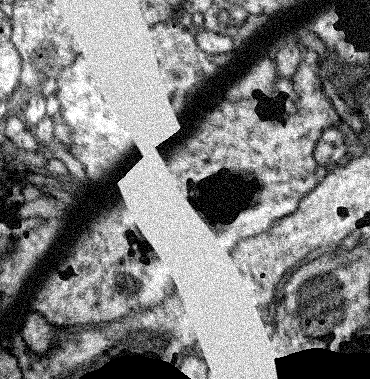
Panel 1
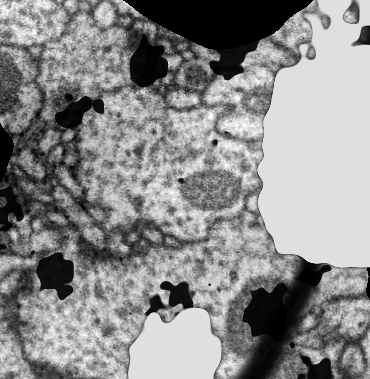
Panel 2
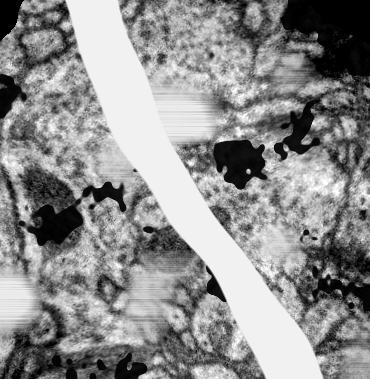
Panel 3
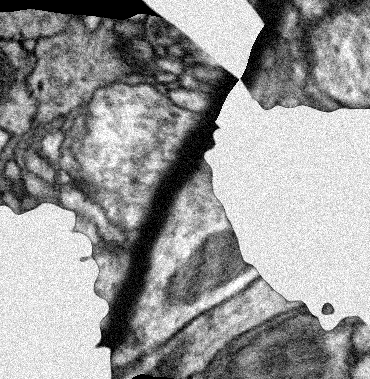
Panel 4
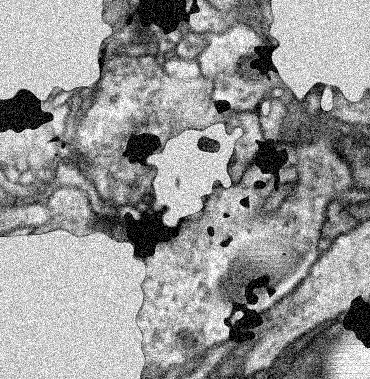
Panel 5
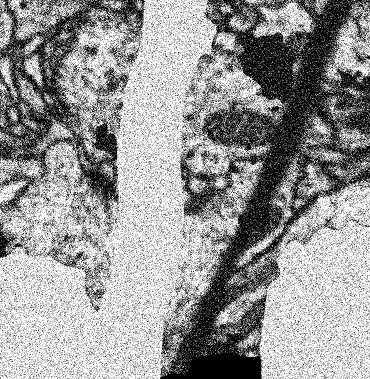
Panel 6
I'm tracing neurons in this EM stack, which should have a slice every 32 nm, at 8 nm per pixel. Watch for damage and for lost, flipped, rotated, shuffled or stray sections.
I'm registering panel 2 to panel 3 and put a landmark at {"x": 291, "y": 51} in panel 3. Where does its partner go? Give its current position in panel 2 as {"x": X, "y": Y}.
{"x": 17, "y": 231}

